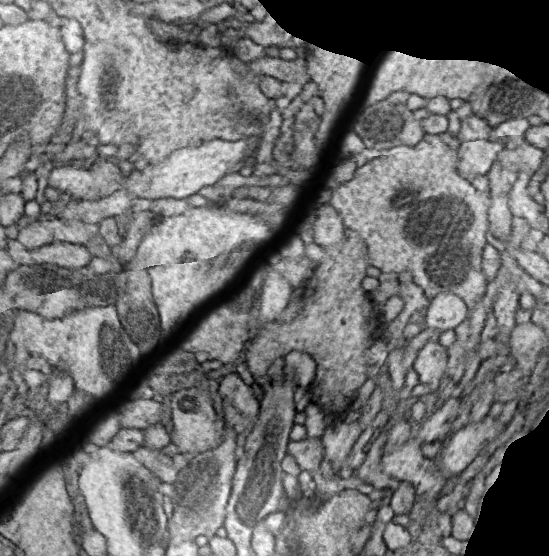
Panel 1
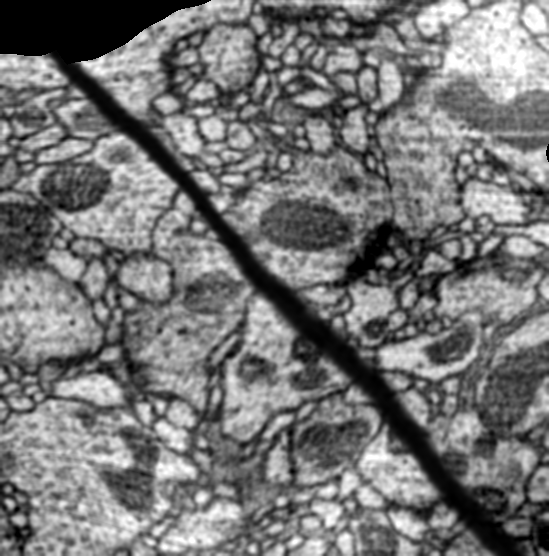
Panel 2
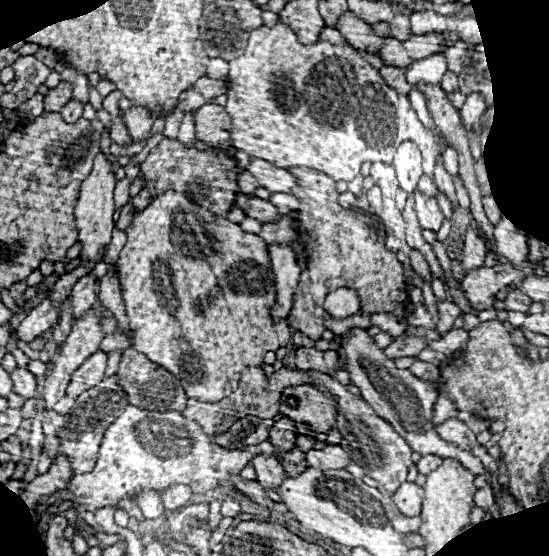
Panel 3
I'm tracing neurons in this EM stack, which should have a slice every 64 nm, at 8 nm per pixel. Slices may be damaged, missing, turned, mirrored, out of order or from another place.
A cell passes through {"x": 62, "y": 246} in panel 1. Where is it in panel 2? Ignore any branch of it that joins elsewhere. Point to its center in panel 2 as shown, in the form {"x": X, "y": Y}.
{"x": 277, "y": 468}

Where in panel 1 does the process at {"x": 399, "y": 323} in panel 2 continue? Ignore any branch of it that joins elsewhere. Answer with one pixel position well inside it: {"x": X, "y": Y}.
{"x": 138, "y": 414}

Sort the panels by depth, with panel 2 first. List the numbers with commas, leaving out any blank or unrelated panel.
2, 3, 1

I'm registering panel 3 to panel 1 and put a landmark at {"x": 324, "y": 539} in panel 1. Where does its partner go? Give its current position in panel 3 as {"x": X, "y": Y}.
{"x": 495, "y": 377}

